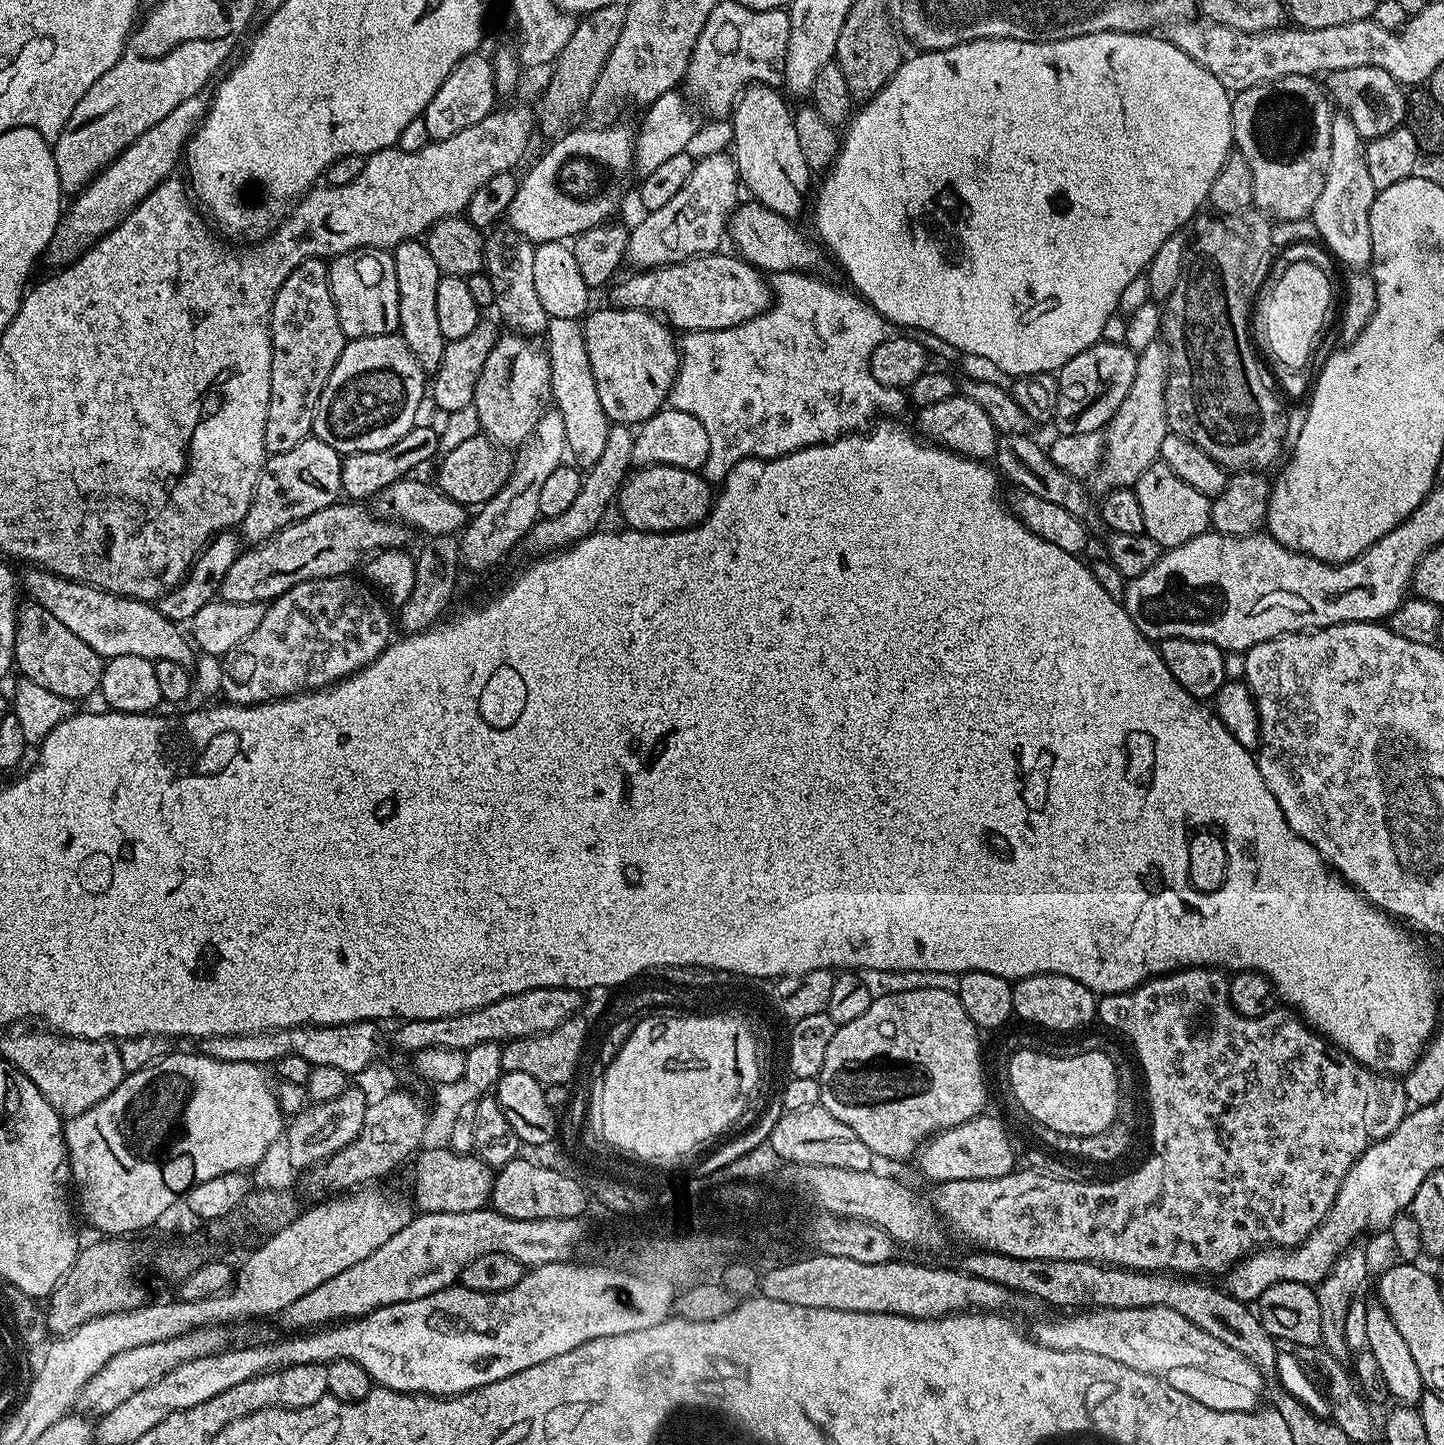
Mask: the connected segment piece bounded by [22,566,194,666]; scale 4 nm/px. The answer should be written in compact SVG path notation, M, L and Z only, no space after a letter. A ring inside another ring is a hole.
M35 566L29 567L27 571L28 573L22 576L23 591L25 588L32 595L29 597L35 603L42 605L46 610L50 610L50 614L54 614L54 618L58 618L58 622L62 622L62 626L66 626L66 630L78 634L78 638L82 638L82 642L86 642L86 646L90 646L90 650L94 650L99 656L111 658L113 656L134 654L153 662L169 660L185 666L191 665L194 648L190 643L189 637L185 633L184 637L176 629L179 628L177 621L163 616L155 603L146 600L135 600L129 596L115 596L113 592L103 592L103 590L96 588L93 584L67 580Z

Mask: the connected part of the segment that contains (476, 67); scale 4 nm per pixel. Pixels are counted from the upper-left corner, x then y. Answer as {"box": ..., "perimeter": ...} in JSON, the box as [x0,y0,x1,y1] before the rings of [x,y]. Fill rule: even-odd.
{"box":[422,51,497,141],"perimeter":[[[483,51],[471,52],[438,86],[438,94],[426,106],[422,119],[426,122],[429,141],[445,140],[458,130],[466,130],[466,126],[474,126],[474,122],[482,122],[497,107],[496,79],[492,69],[492,60],[483,56]]]}

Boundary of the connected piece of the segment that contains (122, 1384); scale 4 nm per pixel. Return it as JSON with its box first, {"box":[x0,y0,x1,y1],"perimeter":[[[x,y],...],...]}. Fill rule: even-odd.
{"box":[79,1327,221,1418],"perimeter":[[[211,1327],[193,1328],[191,1332],[178,1338],[138,1346],[134,1350],[126,1350],[110,1358],[110,1362],[106,1362],[106,1366],[102,1366],[98,1374],[91,1376],[80,1391],[79,1411],[99,1418],[104,1413],[114,1410],[114,1406],[126,1402],[126,1398],[130,1398],[132,1394],[138,1394],[140,1390],[146,1390],[146,1386],[158,1382],[170,1370],[182,1366],[182,1362],[194,1362],[195,1359],[212,1355],[221,1347],[219,1338],[212,1331]]]}

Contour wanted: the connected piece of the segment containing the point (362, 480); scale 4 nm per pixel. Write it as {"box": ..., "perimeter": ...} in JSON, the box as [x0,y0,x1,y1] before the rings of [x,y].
{"box":[342,426,440,501],"perimeter":[[[417,426],[409,430],[394,446],[373,452],[354,452],[343,457],[342,492],[349,501],[371,501],[379,492],[394,482],[411,477],[419,464],[424,464],[432,455],[440,452],[440,432],[437,429]]]}

